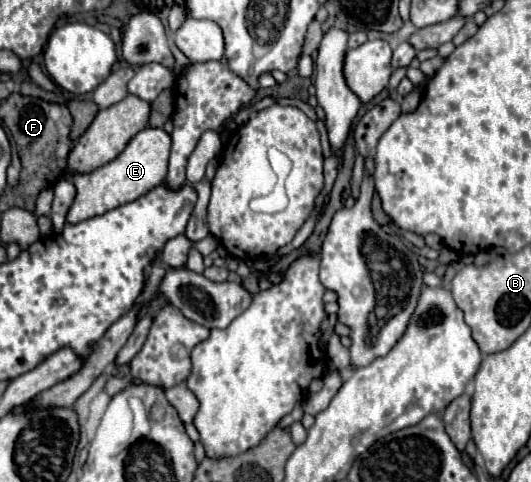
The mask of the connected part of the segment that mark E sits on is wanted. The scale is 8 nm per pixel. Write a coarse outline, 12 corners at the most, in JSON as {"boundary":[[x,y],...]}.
{"boundary":[[145,127],[107,165],[73,175],[67,221],[139,199],[167,175],[171,137]]}

